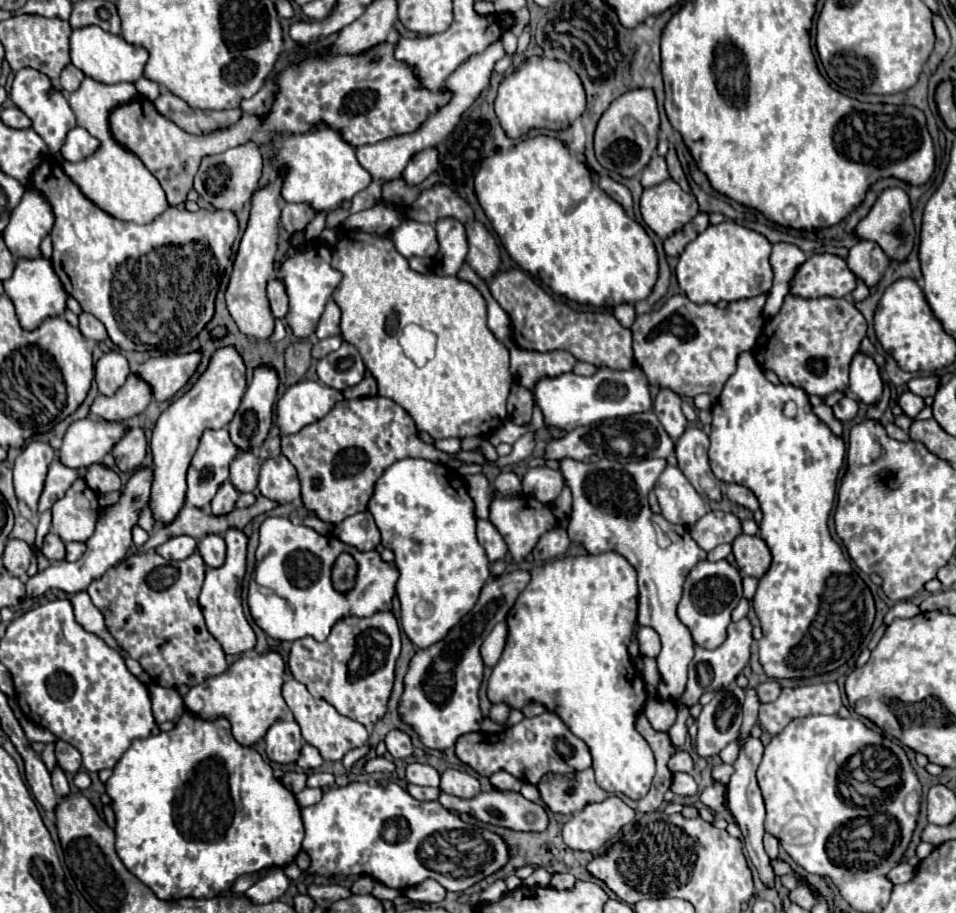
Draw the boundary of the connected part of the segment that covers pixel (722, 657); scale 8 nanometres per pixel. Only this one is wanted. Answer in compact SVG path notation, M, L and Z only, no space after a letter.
M748 619L730 623L726 641L716 649L704 649L700 645L694 645L694 659L690 661L690 667L688 667L688 685L684 689L684 695L680 695L680 703L684 703L686 707L692 707L694 703L698 703L704 691L728 687L736 679L736 675L746 667L750 659L750 645L752 645L752 625Z

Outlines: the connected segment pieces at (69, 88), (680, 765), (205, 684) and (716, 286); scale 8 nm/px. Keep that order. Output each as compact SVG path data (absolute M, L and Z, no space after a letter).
M70 63L60 73L60 87L62 87L62 91L72 93L74 89L78 89L78 85L82 83L82 79L84 79L84 73Z
M676 751L670 761L668 761L668 769L672 773L678 773L678 771L684 771L684 773L690 773L694 769L694 763L692 763L692 757L690 753L686 751Z
M278 653L242 655L224 673L208 677L200 685L192 687L184 695L184 707L204 721L216 721L220 717L228 719L234 739L244 747L252 747L278 719L284 719L288 713L288 705L282 697L282 677L284 661Z
M734 221L710 225L690 245L686 245L676 265L680 289L694 303L718 303L752 299L768 293L772 287L772 267L768 263L772 245L752 229L740 227Z

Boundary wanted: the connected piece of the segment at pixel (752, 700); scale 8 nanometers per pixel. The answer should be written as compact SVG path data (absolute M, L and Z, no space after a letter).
M748 689L748 691L746 691L746 701L744 701L744 705L742 705L742 709L744 709L744 721L742 721L742 727L740 727L740 733L738 733L738 739L742 741L742 747L740 747L740 753L738 753L736 761L732 763L734 773L732 773L730 783L728 783L728 809L732 811L732 815L736 817L736 823L738 823L740 829L742 829L746 853L748 853L752 865L758 869L760 881L762 881L768 889L774 889L774 885L776 885L776 875L774 875L774 869L772 869L772 865L770 865L770 857L766 857L766 851L764 851L764 847L762 847L766 811L764 811L764 805L762 805L762 793L760 793L758 783L756 783L756 769L758 769L758 765L760 765L760 759L762 759L762 753L764 753L764 745L762 745L760 739L750 737L750 731L752 731L752 727L754 727L756 721L758 721L758 707L760 707L760 701L758 701L758 697L756 697L756 689Z

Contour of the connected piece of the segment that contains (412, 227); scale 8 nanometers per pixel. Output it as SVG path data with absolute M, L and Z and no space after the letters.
M404 219L404 223L390 235L394 247L402 257L434 257L438 253L436 229L428 223Z

